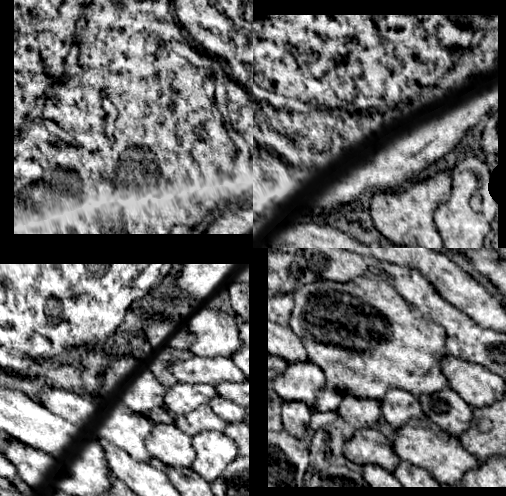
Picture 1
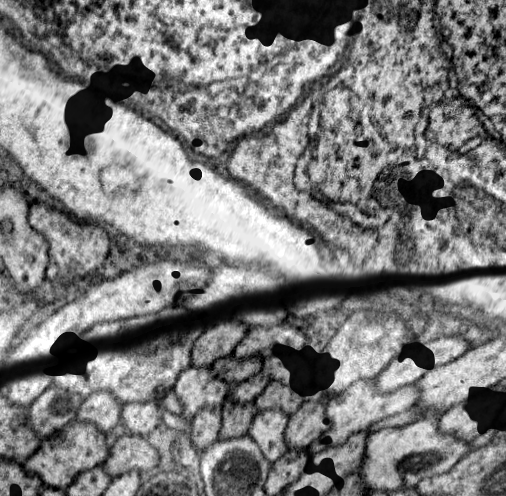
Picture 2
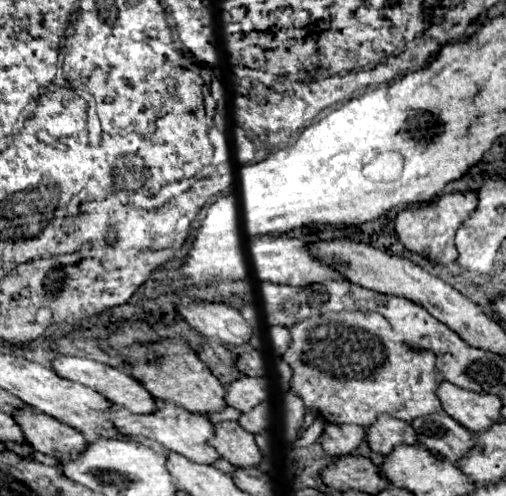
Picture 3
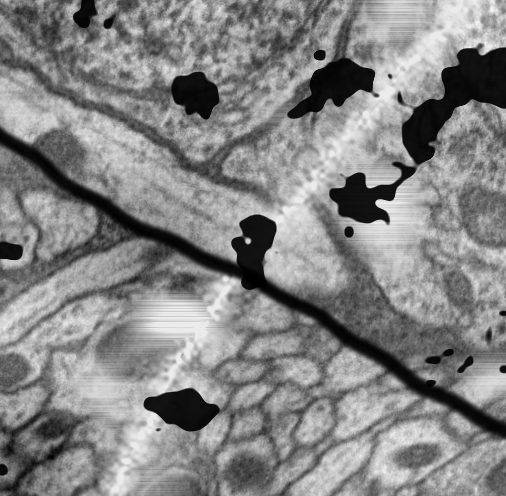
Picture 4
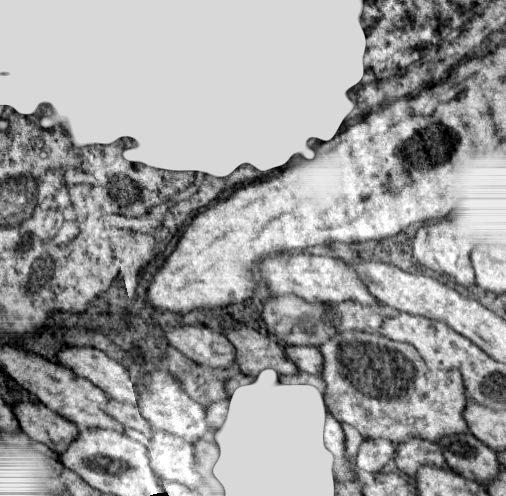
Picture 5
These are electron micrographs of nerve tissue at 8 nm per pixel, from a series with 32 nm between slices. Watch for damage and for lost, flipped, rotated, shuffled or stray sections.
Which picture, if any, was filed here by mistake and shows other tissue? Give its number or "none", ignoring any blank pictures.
none

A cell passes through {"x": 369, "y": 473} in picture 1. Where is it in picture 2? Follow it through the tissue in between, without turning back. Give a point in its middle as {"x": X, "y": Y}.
{"x": 122, "y": 491}

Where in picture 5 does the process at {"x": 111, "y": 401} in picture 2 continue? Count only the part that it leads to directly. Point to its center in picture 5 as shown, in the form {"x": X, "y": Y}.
{"x": 413, "y": 452}

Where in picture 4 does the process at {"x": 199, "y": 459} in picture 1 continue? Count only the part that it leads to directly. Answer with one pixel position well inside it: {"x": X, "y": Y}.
{"x": 283, "y": 429}

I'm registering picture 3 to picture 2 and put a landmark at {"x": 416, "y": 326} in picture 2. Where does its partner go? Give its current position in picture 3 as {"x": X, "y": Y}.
{"x": 101, "y": 344}

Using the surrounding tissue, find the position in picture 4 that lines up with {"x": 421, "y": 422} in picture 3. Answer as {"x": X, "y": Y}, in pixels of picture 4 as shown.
{"x": 68, "y": 419}

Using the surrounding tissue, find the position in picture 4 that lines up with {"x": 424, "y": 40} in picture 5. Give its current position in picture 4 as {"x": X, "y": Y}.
{"x": 69, "y": 46}

